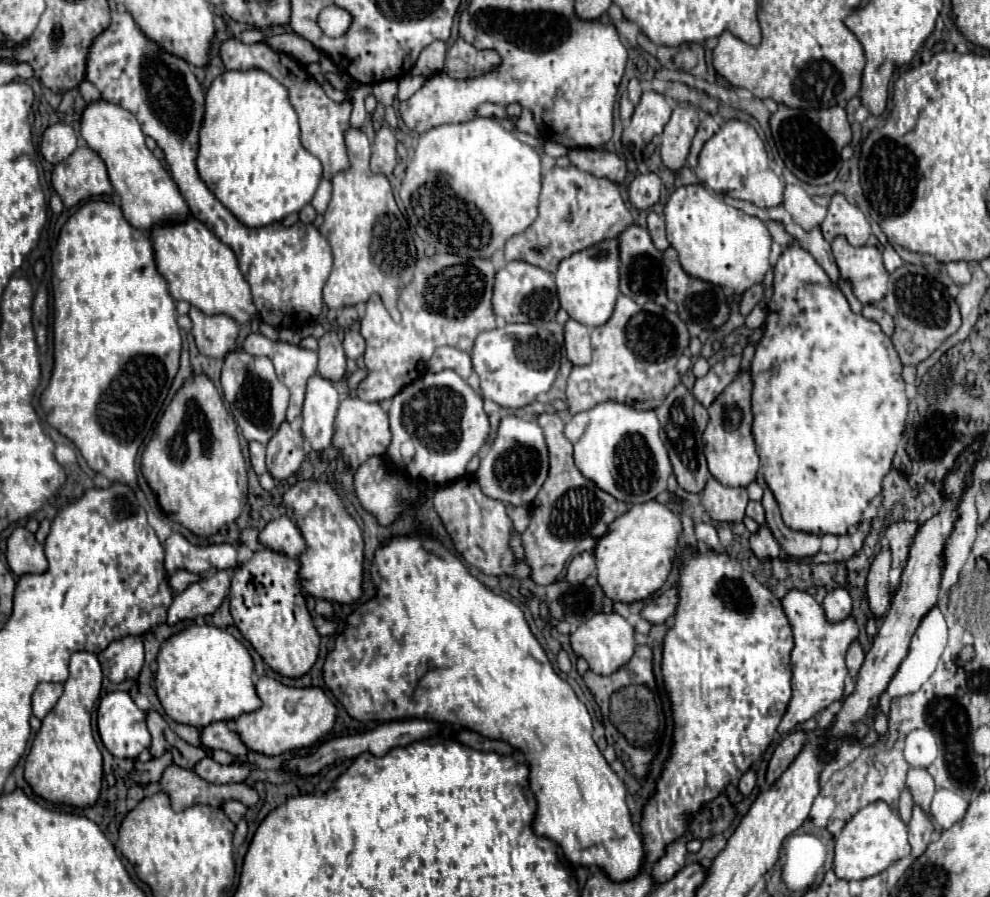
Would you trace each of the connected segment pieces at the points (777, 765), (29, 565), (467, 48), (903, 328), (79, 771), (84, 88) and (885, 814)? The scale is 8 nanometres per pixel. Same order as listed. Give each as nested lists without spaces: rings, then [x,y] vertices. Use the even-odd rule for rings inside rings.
[[[793,731],[789,733],[773,751],[773,757],[769,761],[769,769],[767,769],[767,783],[775,783],[779,779],[779,775],[793,763],[793,759],[801,753],[805,745],[805,733],[803,731]]]
[[[17,527],[7,541],[7,563],[15,575],[45,573],[47,557],[43,545],[37,543],[35,535],[23,527]]]
[[[457,39],[447,49],[447,59],[443,71],[453,79],[469,79],[469,77],[481,77],[491,73],[501,65],[499,53],[493,49],[475,49],[473,45],[465,43],[463,39]]]
[[[905,263],[893,271],[889,275],[889,291],[879,307],[895,319],[895,333],[891,341],[903,365],[919,365],[925,361],[961,325],[955,299],[949,297],[947,289],[921,265]]]
[[[77,651],[71,655],[69,679],[55,709],[43,719],[31,751],[25,759],[25,781],[35,795],[49,803],[71,805],[77,809],[93,807],[101,793],[103,759],[91,731],[91,709],[101,691],[101,663],[93,653]]]
[[[83,81],[81,87],[79,87],[79,91],[81,91],[81,95],[83,95],[83,99],[85,99],[87,103],[101,101],[101,93],[99,93],[99,89],[95,89],[95,85],[91,85],[89,81]]]
[[[875,801],[861,811],[843,827],[841,835],[835,841],[835,875],[839,879],[865,879],[877,875],[897,863],[899,859],[911,853],[911,845],[907,841],[907,825],[899,819],[899,815],[885,803]]]

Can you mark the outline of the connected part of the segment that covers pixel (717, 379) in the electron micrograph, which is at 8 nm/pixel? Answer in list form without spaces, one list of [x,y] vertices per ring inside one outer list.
[[[729,355],[721,361],[717,361],[705,377],[695,381],[695,385],[691,389],[691,393],[695,393],[695,399],[703,407],[709,407],[715,401],[715,397],[733,381],[739,365],[741,365],[741,355]]]

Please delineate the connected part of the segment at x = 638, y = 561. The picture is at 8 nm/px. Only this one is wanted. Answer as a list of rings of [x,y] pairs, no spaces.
[[[659,501],[633,505],[627,513],[619,515],[595,547],[597,579],[605,595],[613,601],[633,603],[657,593],[673,569],[681,531],[679,517]]]

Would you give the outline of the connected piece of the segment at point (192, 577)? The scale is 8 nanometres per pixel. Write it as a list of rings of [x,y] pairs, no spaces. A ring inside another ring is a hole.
[[[177,569],[175,573],[167,575],[167,583],[171,585],[171,591],[173,591],[175,595],[183,593],[191,583],[195,583],[195,581],[199,581],[199,579],[201,579],[199,575],[189,573],[189,571],[185,571],[185,569]]]

